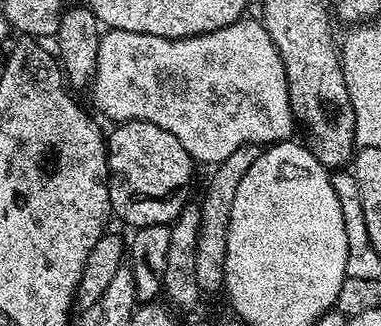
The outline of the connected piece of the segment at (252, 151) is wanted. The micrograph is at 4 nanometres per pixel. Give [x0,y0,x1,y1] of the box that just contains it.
[197,145,261,294]

